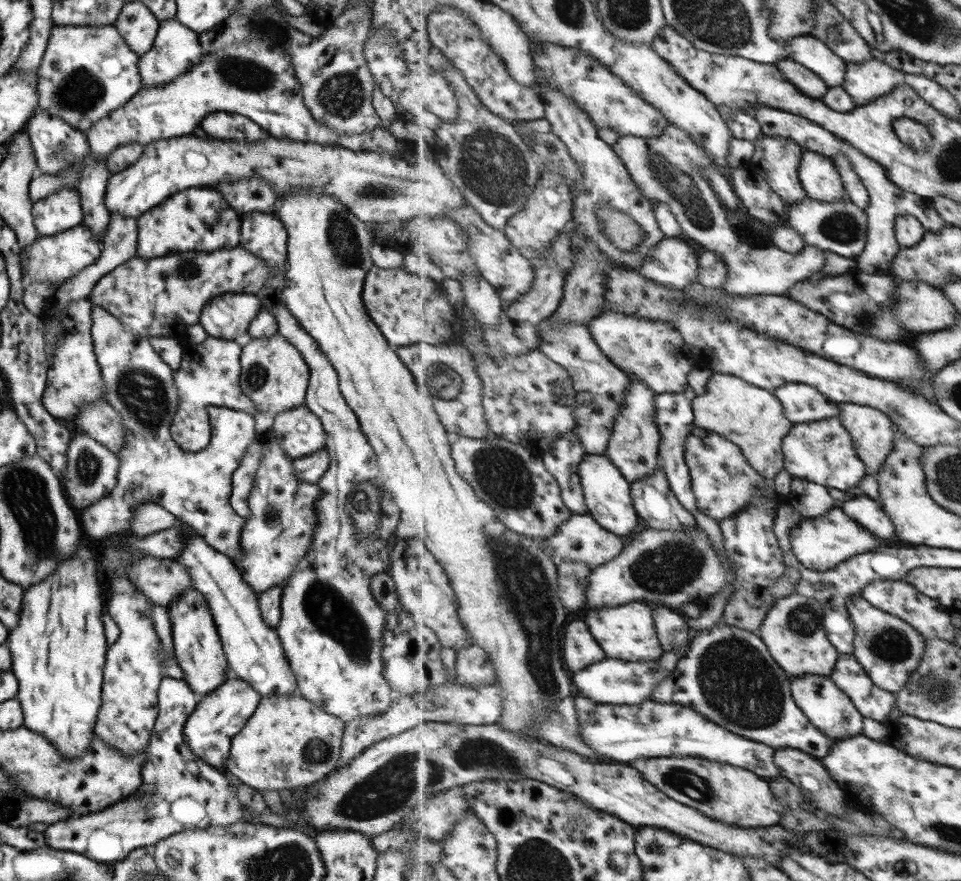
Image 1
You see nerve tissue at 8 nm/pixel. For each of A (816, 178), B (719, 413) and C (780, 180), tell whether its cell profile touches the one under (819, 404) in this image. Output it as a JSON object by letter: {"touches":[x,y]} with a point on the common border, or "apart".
{"A":"apart","B":{"touches":[783,407]},"C":"apart"}

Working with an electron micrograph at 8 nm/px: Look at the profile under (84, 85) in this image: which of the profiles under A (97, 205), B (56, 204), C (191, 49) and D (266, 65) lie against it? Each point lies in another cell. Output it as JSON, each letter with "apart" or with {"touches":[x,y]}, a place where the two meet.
{"A":{"touches":[60,119]},"B":"apart","C":{"touches":[138,71]},"D":{"touches":[113,109]}}

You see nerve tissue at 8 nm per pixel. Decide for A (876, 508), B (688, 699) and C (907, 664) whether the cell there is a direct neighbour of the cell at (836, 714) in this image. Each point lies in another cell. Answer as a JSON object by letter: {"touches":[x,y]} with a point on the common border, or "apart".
{"A":"apart","B":{"touches":[807,715]},"C":"apart"}

